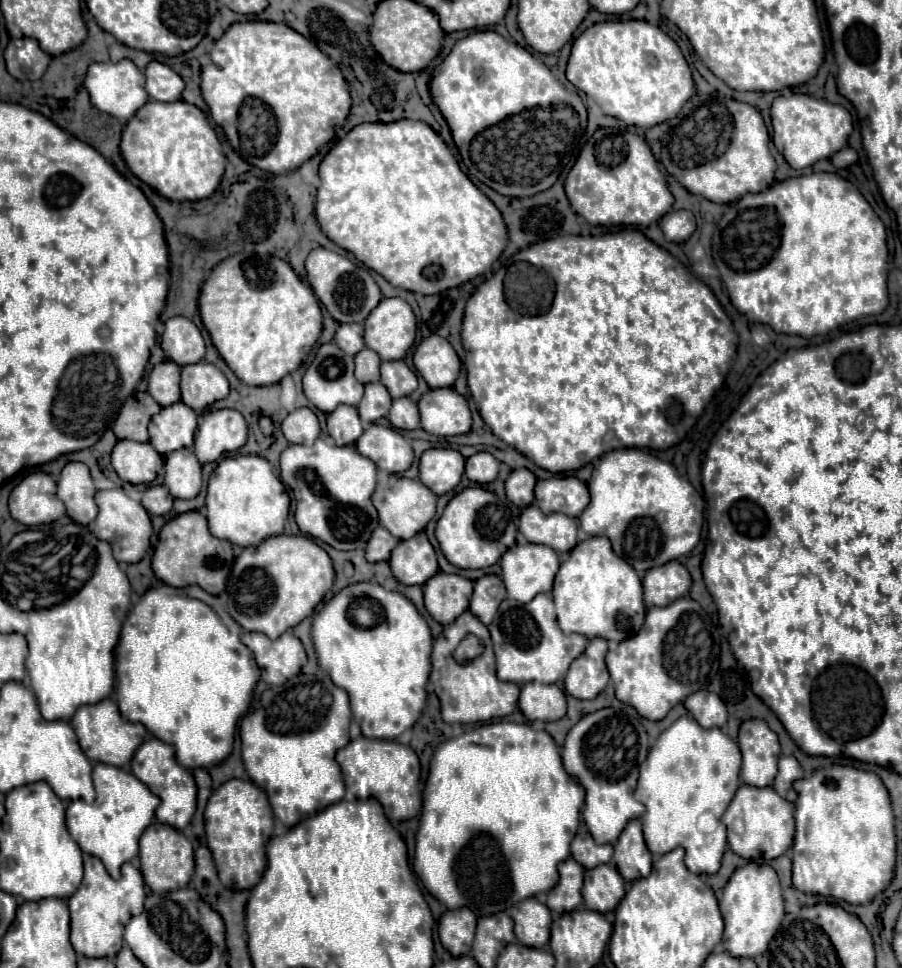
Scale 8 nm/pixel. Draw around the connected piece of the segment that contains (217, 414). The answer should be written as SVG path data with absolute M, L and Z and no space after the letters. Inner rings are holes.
M217 409L217 411L209 411L197 433L195 433L195 455L199 459L201 465L211 463L211 461L219 461L225 453L233 453L237 449L241 449L247 443L247 423L243 419L243 415L235 409Z

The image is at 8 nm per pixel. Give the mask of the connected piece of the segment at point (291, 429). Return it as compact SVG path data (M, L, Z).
M307 407L303 409L295 409L293 413L289 413L285 417L285 421L281 423L283 435L287 437L289 443L303 443L303 445L313 445L315 439L321 435L321 427L319 427L319 419L315 417L315 413Z

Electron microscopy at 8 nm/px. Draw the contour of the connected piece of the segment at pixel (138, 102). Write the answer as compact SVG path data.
M121 59L119 63L111 63L111 61L109 63L91 63L87 67L81 87L87 89L91 105L95 109L117 117L121 123L127 123L129 119L133 119L135 113L149 101L149 95L145 91L145 75L129 59Z

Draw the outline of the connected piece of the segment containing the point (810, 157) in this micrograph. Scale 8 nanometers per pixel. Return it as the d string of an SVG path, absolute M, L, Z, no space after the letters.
M811 95L777 97L771 105L771 121L775 131L773 143L793 169L803 169L819 159L829 159L839 149L847 147L847 139L853 131L853 117L845 107Z

